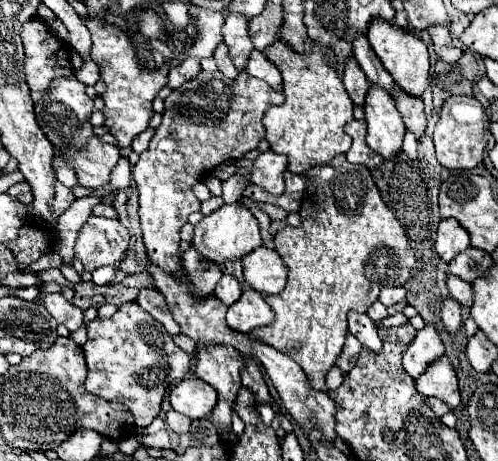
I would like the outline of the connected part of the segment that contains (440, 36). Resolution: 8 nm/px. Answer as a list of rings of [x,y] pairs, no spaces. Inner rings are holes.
[[[429,27],[427,29],[427,33],[431,35],[431,39],[433,39],[433,47],[435,47],[435,53],[443,59],[443,61],[447,61],[447,63],[455,63],[455,61],[459,61],[459,57],[461,57],[461,49],[457,49],[457,47],[453,47],[453,43],[451,43],[451,37],[449,37],[449,29],[447,27]]]

